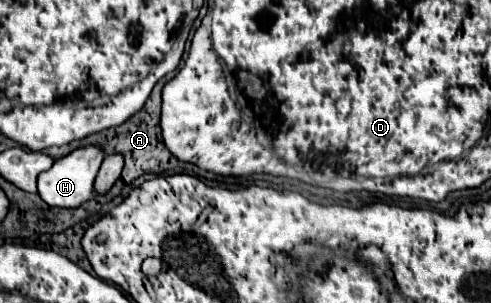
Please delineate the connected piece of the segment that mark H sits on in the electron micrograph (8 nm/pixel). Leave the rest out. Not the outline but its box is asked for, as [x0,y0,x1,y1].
[38,146,104,208]

